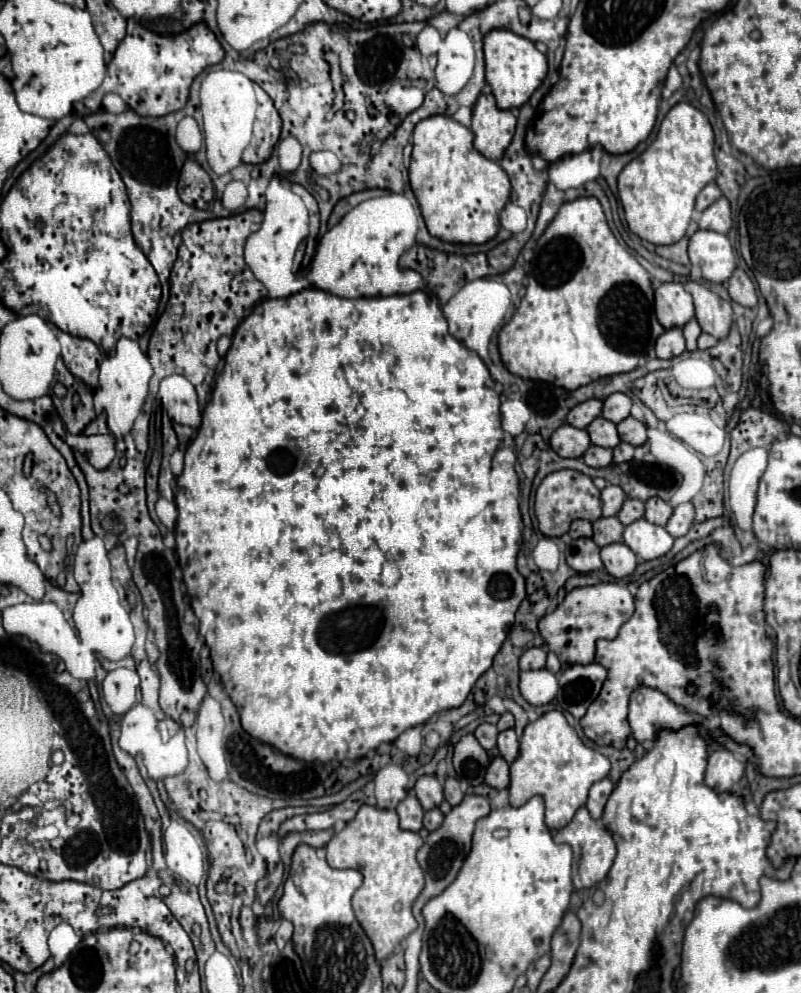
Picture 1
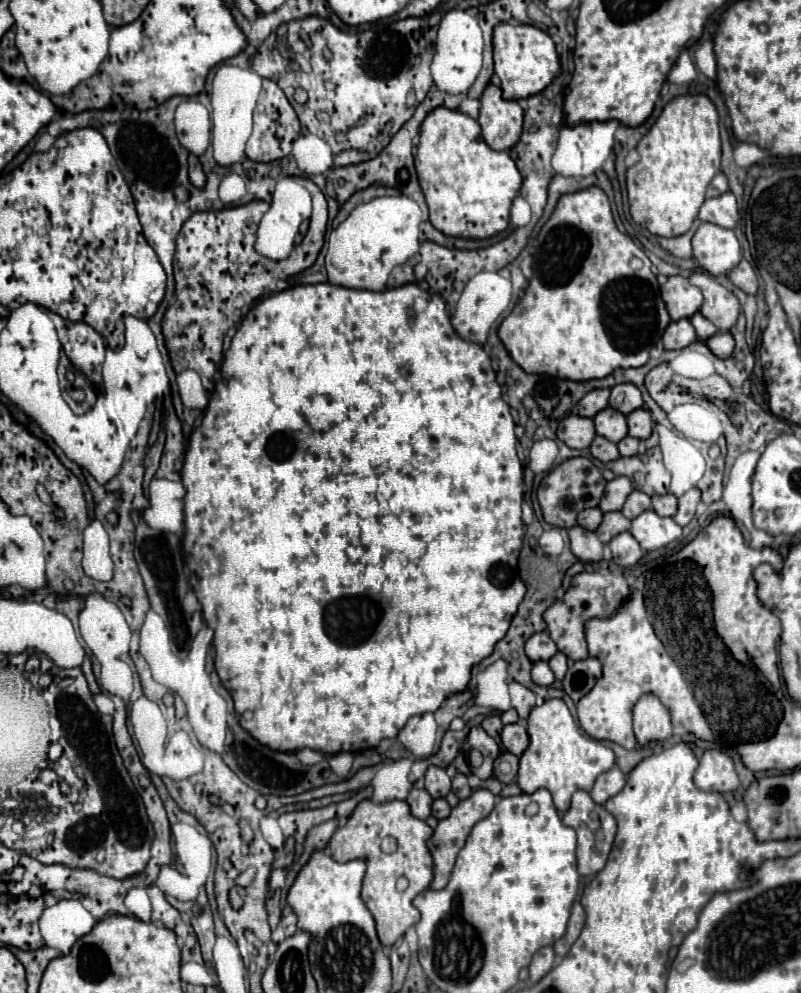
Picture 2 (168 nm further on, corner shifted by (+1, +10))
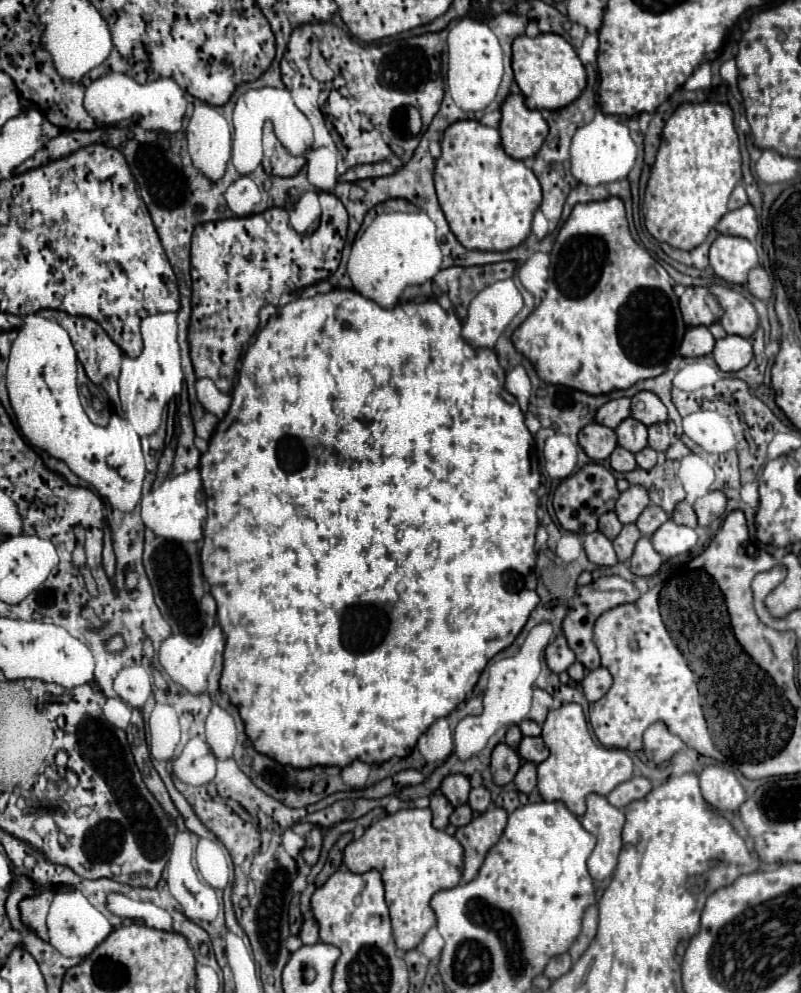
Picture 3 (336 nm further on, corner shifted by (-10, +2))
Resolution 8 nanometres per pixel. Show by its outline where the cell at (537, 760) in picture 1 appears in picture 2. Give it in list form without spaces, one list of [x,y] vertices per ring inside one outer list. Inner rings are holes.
[[[560,698],[546,700],[542,706],[536,706],[528,716],[528,750],[520,756],[518,786],[522,792],[532,794],[538,788],[546,788],[552,794],[554,806],[558,812],[566,812],[570,798],[576,790],[590,790],[594,780],[614,766],[614,752],[604,746],[600,740],[590,738],[572,718],[568,706]]]

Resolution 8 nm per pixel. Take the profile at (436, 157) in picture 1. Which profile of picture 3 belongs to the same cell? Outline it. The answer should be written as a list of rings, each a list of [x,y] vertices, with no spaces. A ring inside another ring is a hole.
[[[459,120],[445,130],[441,140],[441,156],[435,164],[435,188],[451,232],[469,250],[505,252],[519,246],[531,234],[533,214],[541,206],[541,184],[533,170],[523,160],[515,160],[505,154],[497,128],[483,126],[475,120]]]

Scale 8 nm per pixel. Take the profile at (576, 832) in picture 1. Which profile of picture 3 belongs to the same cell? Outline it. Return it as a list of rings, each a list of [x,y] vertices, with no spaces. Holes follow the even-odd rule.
[[[589,794],[587,812],[581,818],[581,824],[597,838],[597,846],[587,860],[589,874],[593,880],[603,880],[611,876],[617,866],[625,814],[623,810],[611,806],[605,796]]]

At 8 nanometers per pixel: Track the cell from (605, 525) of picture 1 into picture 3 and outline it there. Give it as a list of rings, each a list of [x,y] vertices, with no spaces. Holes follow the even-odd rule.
[[[625,524],[625,526],[623,526],[621,534],[613,540],[615,552],[617,552],[617,556],[619,556],[621,562],[625,562],[625,560],[631,558],[633,548],[635,548],[635,544],[637,544],[639,538],[641,538],[641,532],[637,530],[635,524]]]

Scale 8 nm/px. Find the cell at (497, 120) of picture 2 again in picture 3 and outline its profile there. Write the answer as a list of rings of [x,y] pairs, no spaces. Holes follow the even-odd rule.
[[[509,94],[501,108],[501,138],[505,152],[515,160],[529,160],[547,136],[547,122],[539,110],[529,110],[521,94]]]

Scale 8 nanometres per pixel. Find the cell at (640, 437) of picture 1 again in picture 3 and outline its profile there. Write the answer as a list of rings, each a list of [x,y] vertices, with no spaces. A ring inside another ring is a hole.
[[[661,422],[661,424],[653,424],[651,428],[649,428],[649,446],[653,448],[653,450],[667,450],[669,448],[669,444],[671,444],[671,436],[669,436],[669,428],[667,428],[667,424],[665,422]]]

